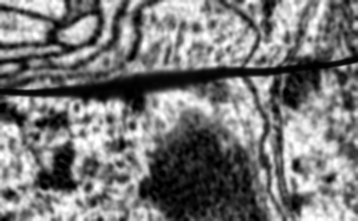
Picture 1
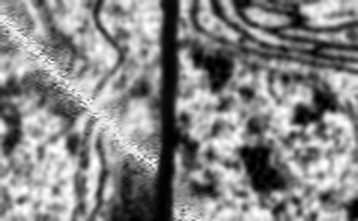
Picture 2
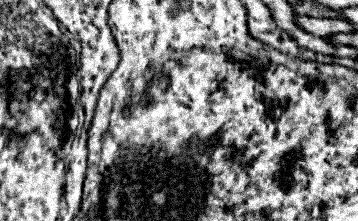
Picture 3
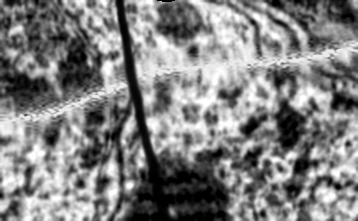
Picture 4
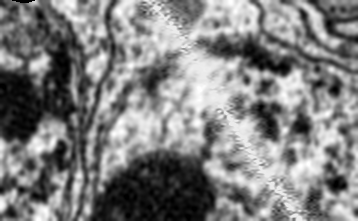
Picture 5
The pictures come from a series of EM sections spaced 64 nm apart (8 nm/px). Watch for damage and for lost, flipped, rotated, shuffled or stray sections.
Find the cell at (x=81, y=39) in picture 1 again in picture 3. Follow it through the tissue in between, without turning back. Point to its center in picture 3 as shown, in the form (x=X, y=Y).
(x=318, y=28)

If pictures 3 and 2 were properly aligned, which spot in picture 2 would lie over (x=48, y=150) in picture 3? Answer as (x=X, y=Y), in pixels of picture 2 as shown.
(x=54, y=156)

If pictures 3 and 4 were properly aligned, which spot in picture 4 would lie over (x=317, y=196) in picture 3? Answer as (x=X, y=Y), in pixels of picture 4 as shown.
(x=328, y=214)

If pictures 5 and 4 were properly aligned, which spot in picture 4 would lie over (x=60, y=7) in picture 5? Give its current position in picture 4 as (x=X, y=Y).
(x=74, y=9)

